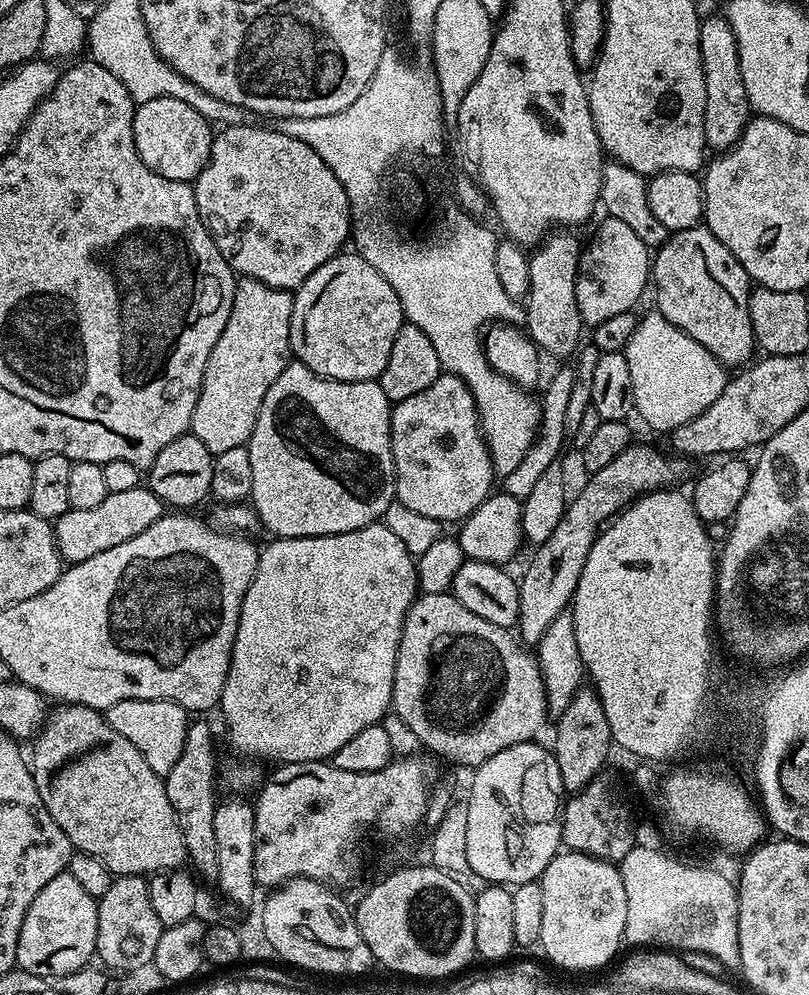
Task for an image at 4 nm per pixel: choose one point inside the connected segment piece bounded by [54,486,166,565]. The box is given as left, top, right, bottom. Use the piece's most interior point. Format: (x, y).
(80, 534)

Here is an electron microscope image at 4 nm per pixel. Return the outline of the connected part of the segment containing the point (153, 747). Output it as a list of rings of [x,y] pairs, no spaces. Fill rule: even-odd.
[[[127,700],[114,702],[114,706],[106,709],[106,719],[114,730],[118,730],[118,734],[122,734],[122,738],[126,738],[126,742],[130,742],[130,746],[134,746],[134,750],[138,750],[138,754],[142,754],[142,758],[146,758],[146,762],[150,762],[150,770],[154,770],[154,774],[165,777],[170,770],[174,770],[174,762],[178,762],[182,754],[182,746],[186,742],[186,730],[190,723],[190,713],[187,708],[169,700]]]

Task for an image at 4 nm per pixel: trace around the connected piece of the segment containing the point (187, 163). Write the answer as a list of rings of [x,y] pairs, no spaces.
[[[160,97],[145,104],[136,104],[134,146],[142,162],[146,162],[150,170],[162,174],[162,178],[195,181],[208,164],[213,135],[213,125],[204,120],[202,114],[198,114],[193,106],[176,98]]]

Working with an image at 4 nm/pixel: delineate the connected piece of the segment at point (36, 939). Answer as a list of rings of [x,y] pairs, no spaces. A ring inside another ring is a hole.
[[[67,870],[59,872],[30,902],[22,930],[18,934],[16,962],[21,972],[39,976],[65,976],[85,967],[97,955],[98,938],[97,897],[86,894],[82,885]]]

